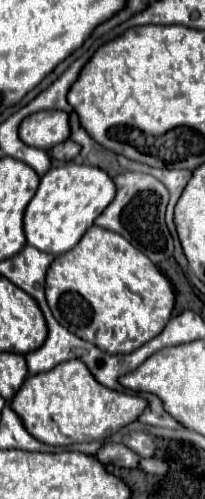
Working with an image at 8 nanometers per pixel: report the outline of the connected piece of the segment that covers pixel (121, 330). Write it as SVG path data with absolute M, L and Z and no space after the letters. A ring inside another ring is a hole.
M92 226L82 236L78 246L54 258L46 274L46 300L54 318L62 326L66 326L78 338L94 342L102 352L108 354L130 354L158 336L170 320L174 308L174 292L166 276L162 276L140 250L126 242L126 238L98 226Z

